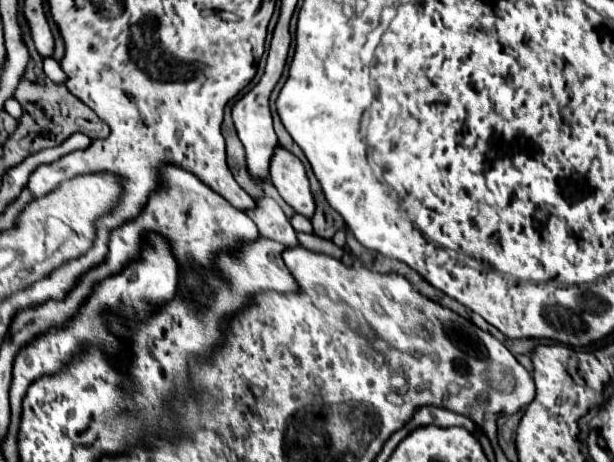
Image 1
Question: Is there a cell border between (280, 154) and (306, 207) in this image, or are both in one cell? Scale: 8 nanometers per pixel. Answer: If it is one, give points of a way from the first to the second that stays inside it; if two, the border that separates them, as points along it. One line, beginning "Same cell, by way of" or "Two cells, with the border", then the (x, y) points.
Same cell, by way of (310, 205)

